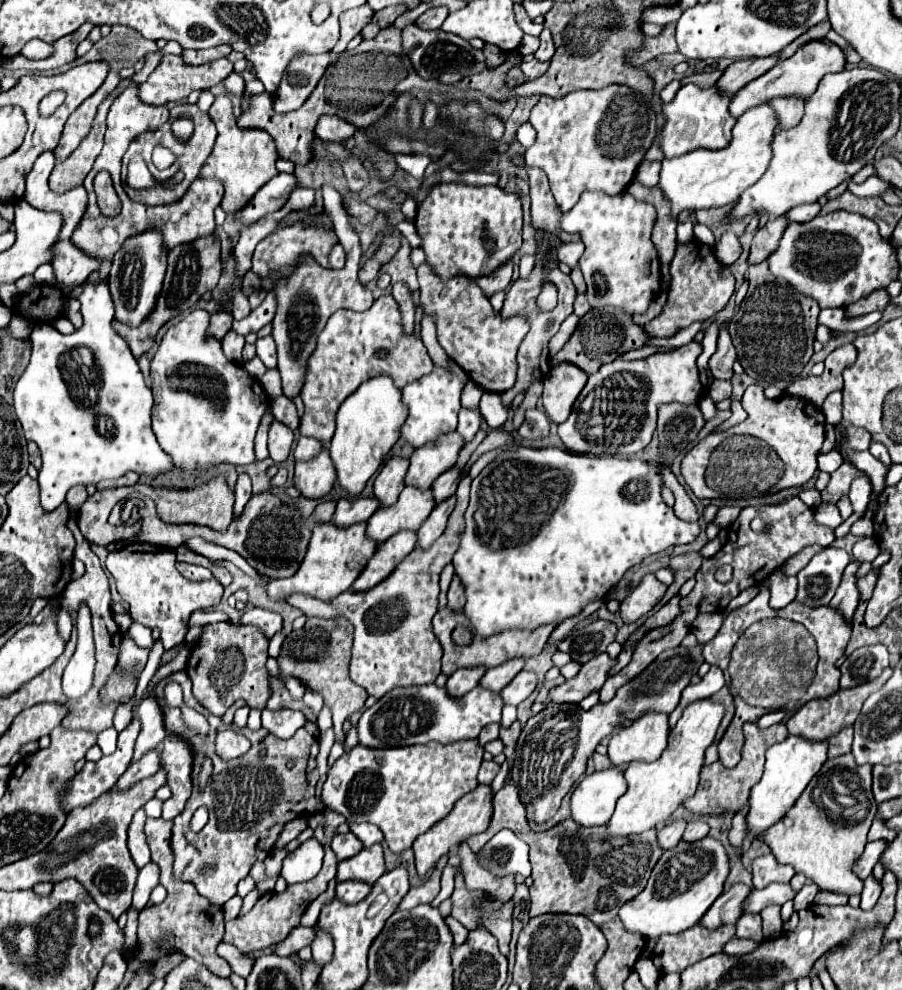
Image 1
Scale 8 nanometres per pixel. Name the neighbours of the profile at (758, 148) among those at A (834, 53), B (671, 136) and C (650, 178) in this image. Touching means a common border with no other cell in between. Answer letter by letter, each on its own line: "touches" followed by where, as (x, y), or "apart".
A: touches (751, 108)
B: touches (706, 148)
C: touches (658, 173)

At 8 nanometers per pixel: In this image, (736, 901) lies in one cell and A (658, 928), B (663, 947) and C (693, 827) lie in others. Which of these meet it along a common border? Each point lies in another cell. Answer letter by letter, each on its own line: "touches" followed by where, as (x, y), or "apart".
A: touches (709, 907)
B: touches (715, 926)
C: apart

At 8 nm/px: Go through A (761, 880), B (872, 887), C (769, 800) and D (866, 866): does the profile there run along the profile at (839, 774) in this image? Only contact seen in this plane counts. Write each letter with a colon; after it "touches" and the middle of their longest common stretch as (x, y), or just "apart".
A: touches (784, 863)
B: touches (862, 887)
C: touches (797, 799)
D: touches (857, 862)

